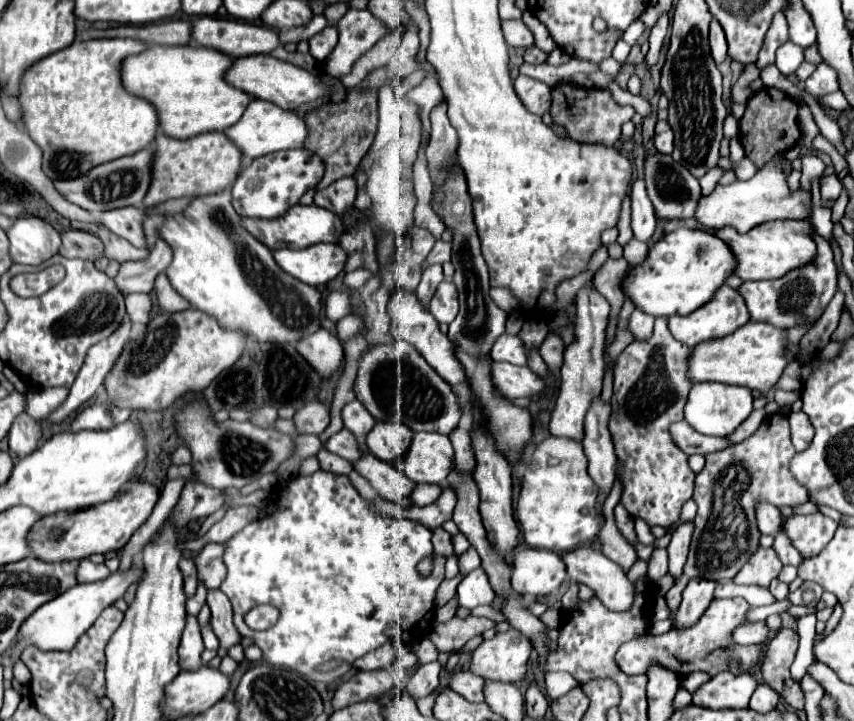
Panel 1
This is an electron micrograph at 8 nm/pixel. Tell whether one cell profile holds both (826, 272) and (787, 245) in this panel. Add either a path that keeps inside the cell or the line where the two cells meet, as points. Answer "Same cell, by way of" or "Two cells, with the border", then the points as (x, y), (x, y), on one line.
Two cells, with the border (744, 281), (776, 280), (777, 278), (782, 278), (793, 268), (809, 263), (815, 258), (816, 254), (816, 244), (811, 236), (813, 229)

